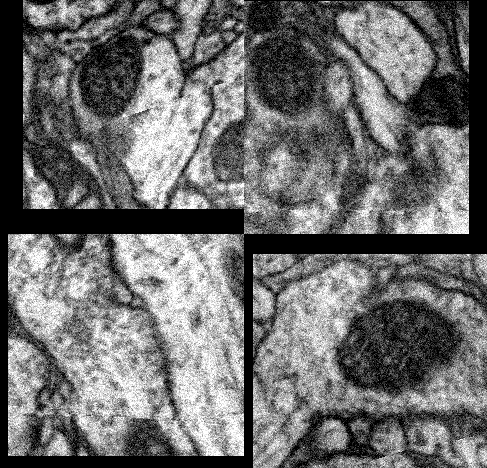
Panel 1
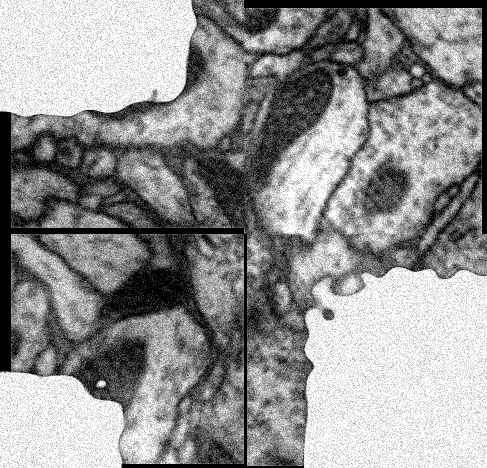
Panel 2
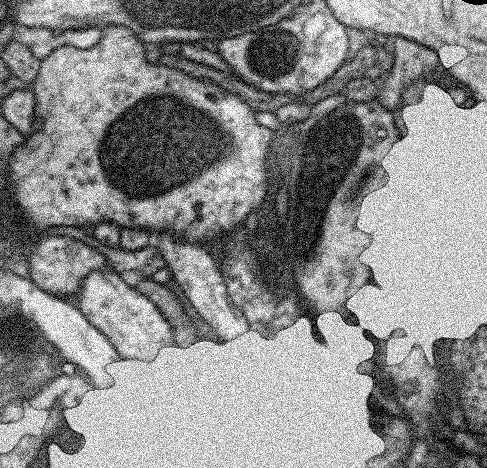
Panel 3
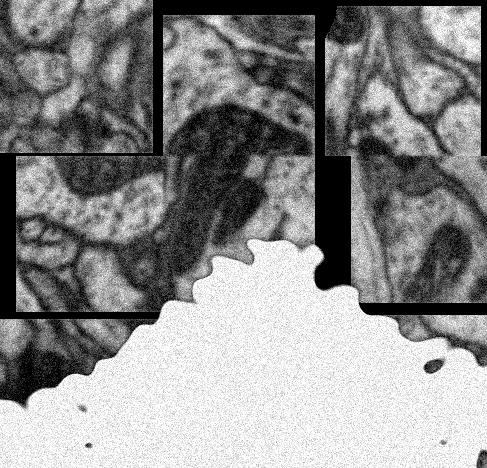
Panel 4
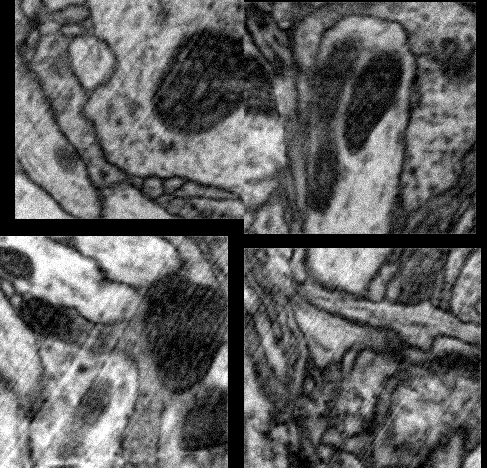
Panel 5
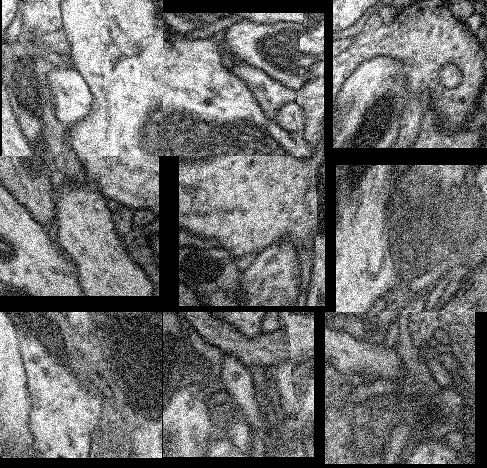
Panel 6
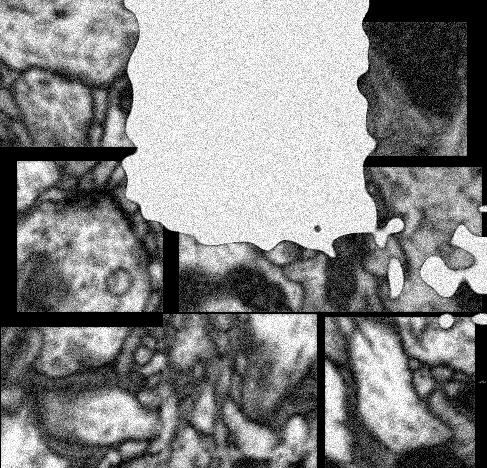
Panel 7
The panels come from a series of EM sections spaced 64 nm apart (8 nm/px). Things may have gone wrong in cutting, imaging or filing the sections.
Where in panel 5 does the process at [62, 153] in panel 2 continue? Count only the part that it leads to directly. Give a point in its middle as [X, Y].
[153, 188]

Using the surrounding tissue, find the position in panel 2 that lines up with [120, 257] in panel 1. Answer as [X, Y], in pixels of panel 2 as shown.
[285, 267]

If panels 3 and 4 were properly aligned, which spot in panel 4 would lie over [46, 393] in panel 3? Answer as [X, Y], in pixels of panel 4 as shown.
[425, 198]

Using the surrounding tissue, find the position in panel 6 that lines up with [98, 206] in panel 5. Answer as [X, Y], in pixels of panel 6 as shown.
[60, 219]

